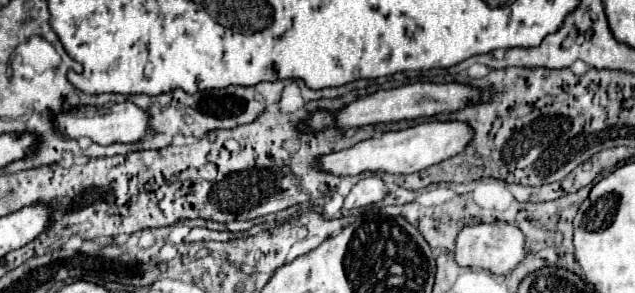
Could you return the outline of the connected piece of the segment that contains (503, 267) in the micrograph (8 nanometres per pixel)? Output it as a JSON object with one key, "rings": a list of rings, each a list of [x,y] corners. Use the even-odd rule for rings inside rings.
{"rings":[[[504,221],[478,223],[472,227],[464,227],[456,239],[456,263],[460,267],[488,269],[490,273],[506,275],[512,269],[516,269],[524,257],[526,257],[526,237],[512,223],[504,223]]]}

